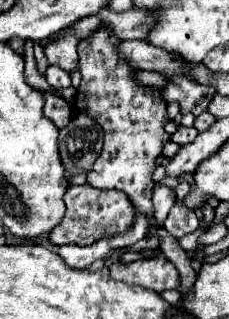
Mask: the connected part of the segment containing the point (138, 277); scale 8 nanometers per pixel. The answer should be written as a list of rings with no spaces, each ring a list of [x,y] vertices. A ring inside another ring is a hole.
[[[158,255],[156,259],[138,259],[130,265],[114,261],[110,265],[110,277],[128,285],[152,289],[156,293],[166,289],[178,289],[180,285],[180,275],[176,267],[172,267],[172,263],[164,255]]]

